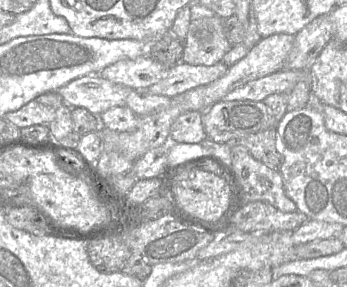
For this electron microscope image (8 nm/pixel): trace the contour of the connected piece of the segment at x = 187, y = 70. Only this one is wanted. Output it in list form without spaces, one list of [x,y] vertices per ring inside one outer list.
[[[181,61],[170,67],[165,77],[149,87],[148,91],[154,95],[172,98],[214,82],[224,76],[228,69],[222,61],[211,66],[190,65]]]

